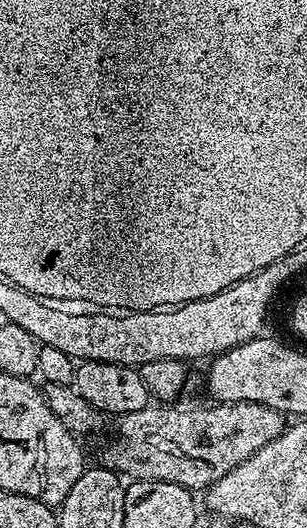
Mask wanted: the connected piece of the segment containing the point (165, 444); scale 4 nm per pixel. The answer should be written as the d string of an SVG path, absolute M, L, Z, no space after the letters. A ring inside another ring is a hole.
M238 402L209 403L209 408L176 408L180 406L156 406L160 408L148 408L142 406L136 412L125 412L119 417L116 424L116 437L112 440L112 445L104 452L103 463L107 467L123 474L128 478L138 480L165 480L174 482L178 486L189 490L207 490L214 482L218 482L234 466L246 462L266 442L278 438L286 427L285 413L264 406L258 402Z

